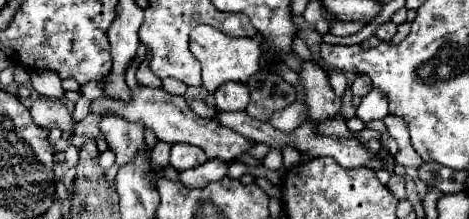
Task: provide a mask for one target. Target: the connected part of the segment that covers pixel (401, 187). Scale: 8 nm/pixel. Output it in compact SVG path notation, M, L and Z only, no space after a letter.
M393 174L391 176L391 180L389 180L389 184L387 184L387 188L401 200L401 198L405 198L405 180L403 180L403 176L399 176L399 174Z

